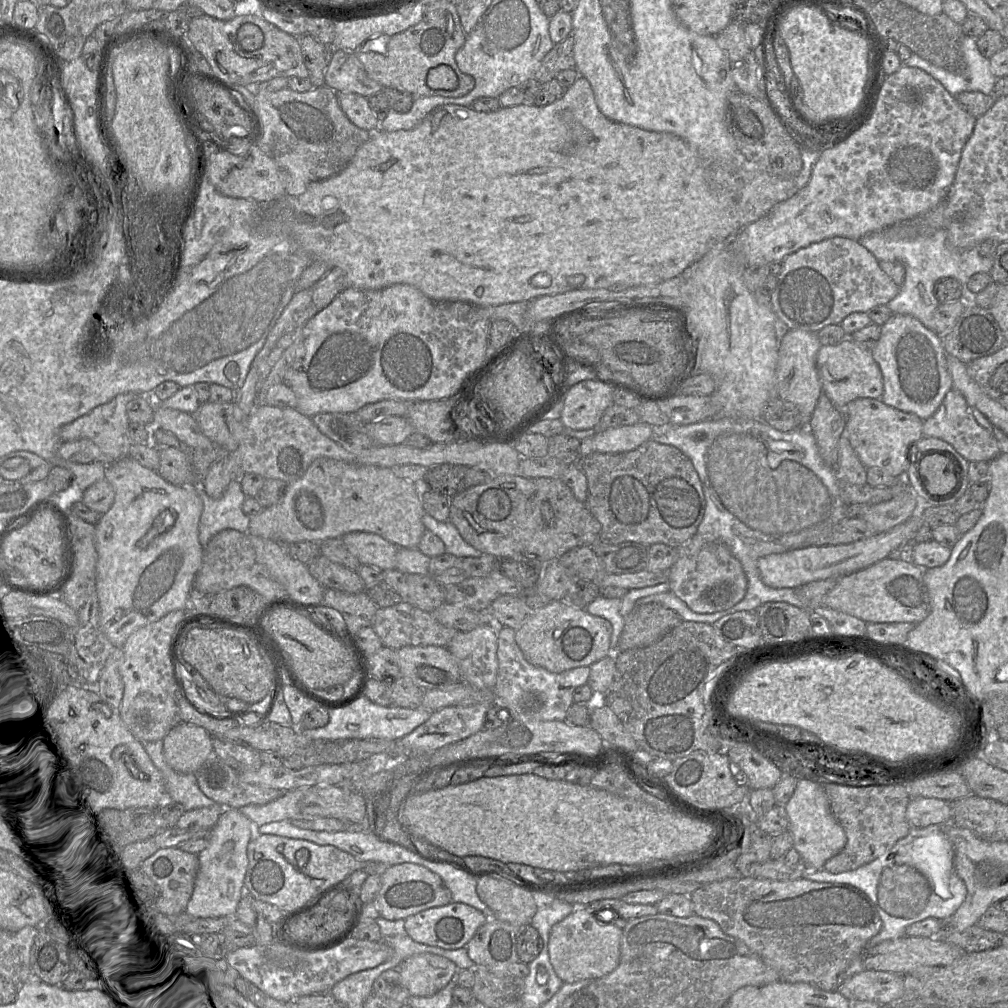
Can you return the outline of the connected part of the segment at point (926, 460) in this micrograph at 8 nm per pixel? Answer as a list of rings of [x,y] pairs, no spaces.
[[[927,455],[921,461],[922,483],[934,500],[951,498],[958,491],[960,484],[958,482],[954,488],[954,474],[954,462],[942,455]]]

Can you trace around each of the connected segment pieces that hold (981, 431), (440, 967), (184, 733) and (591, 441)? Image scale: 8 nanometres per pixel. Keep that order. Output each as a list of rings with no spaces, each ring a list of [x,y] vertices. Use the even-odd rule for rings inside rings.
[[[953,388],[946,393],[937,411],[924,420],[923,436],[949,443],[968,462],[990,462],[1002,453],[996,438],[977,422],[963,395]]]
[[[422,953],[403,960],[397,967],[410,996],[432,996],[444,988],[458,971],[445,957]]]
[[[181,722],[163,738],[163,753],[174,770],[194,774],[214,755],[213,737],[201,726]]]
[[[638,422],[634,425],[611,427],[580,440],[582,458],[585,454],[620,453],[633,450],[652,437],[653,426]]]

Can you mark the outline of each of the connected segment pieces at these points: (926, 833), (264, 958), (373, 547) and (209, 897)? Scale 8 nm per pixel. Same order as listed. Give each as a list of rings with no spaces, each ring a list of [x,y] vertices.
[[[929,825],[923,828],[911,828],[909,834],[904,838],[898,840],[895,845],[887,850],[884,854],[873,860],[872,862],[862,865],[859,868],[851,871],[841,872],[837,874],[832,874],[826,871],[824,868],[821,869],[813,869],[807,867],[807,871],[804,873],[803,877],[805,879],[814,881],[814,882],[828,882],[828,883],[843,883],[849,884],[854,886],[855,888],[863,891],[873,902],[875,905],[879,916],[882,920],[882,927],[881,930],[869,940],[868,947],[875,946],[876,944],[884,941],[884,940],[891,940],[906,936],[905,932],[908,926],[911,924],[922,921],[927,918],[935,918],[942,922],[947,922],[955,913],[955,911],[959,908],[966,897],[966,886],[964,882],[958,877],[958,875],[954,872],[954,847],[950,839],[945,835],[943,832],[943,828],[941,825]]]
[[[350,937],[343,943],[324,951],[304,952],[276,943],[230,951],[218,964],[224,979],[233,983],[241,978],[252,983],[262,993],[283,1003],[302,996],[323,994],[350,974],[374,968],[393,955],[392,948],[382,941],[370,942]]]
[[[351,532],[341,539],[361,565],[374,566],[381,571],[395,569],[398,547],[381,536],[369,532]]]
[[[224,809],[208,832],[208,847],[198,854],[199,869],[184,913],[193,918],[232,918],[245,895],[247,846],[254,837],[253,823],[239,809]]]

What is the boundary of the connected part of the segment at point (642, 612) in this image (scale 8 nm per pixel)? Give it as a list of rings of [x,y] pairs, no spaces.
[[[639,599],[624,617],[624,626],[614,653],[647,647],[681,622],[683,620],[676,611],[660,603],[640,604]]]

